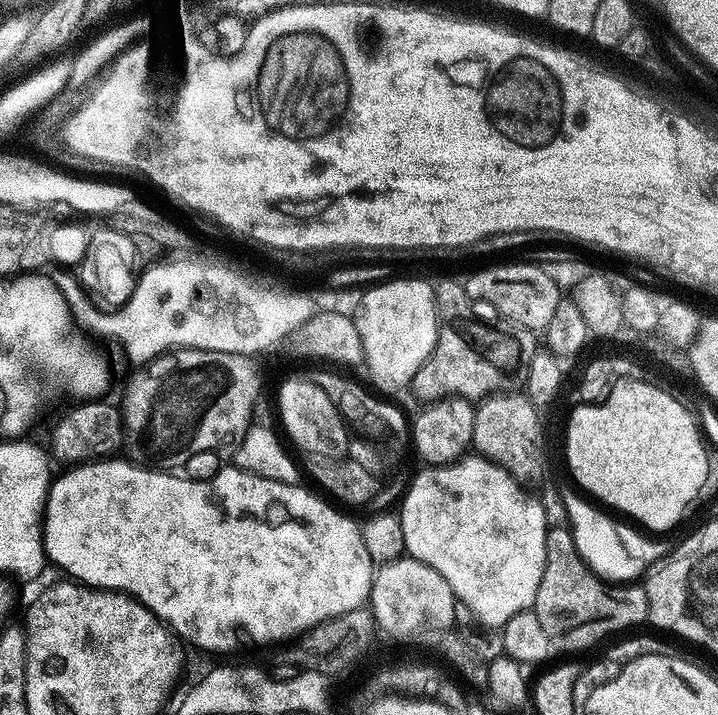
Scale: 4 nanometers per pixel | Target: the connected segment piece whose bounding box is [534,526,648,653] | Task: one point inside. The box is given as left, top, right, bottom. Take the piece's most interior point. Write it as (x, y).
(577, 609)

